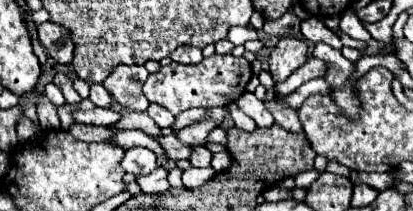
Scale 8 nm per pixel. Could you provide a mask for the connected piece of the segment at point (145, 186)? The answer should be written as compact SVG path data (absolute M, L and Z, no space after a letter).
M163 166L155 168L151 174L147 176L137 176L135 178L141 192L151 192L151 194L161 194L161 192L167 192L171 186L169 186L169 180L167 180L167 170Z

